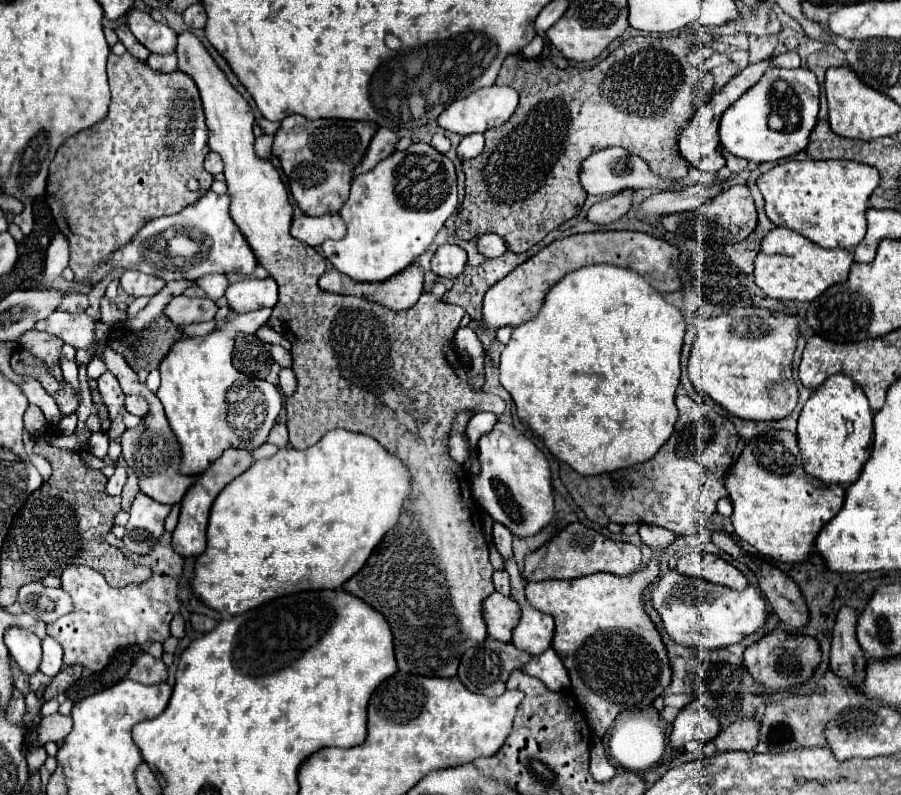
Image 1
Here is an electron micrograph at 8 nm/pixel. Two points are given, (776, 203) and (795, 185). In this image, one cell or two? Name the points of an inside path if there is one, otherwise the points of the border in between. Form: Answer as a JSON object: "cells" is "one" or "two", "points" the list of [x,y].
{"cells":"one","points":[[786,194]]}

